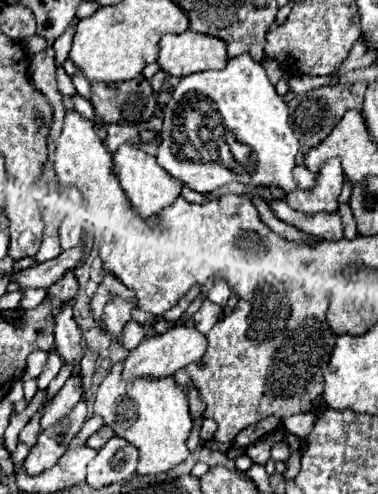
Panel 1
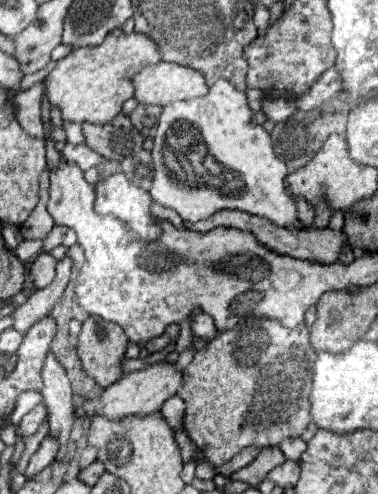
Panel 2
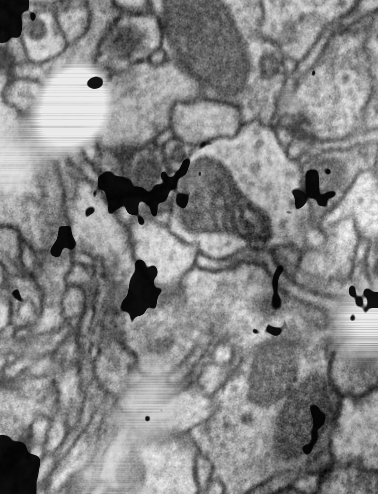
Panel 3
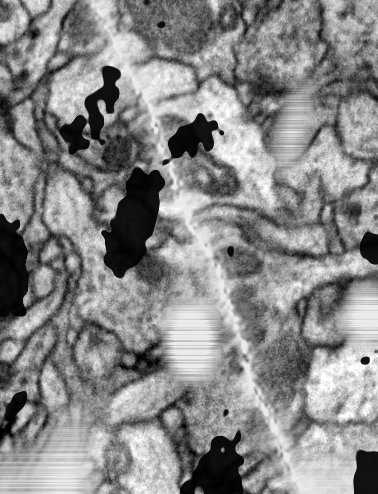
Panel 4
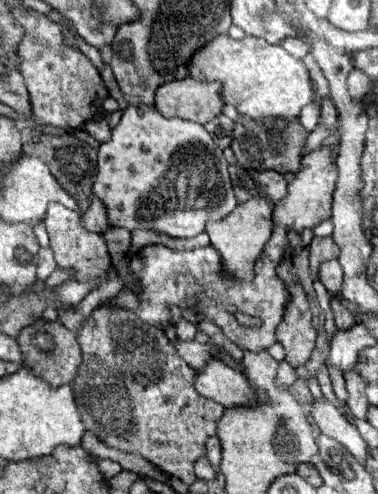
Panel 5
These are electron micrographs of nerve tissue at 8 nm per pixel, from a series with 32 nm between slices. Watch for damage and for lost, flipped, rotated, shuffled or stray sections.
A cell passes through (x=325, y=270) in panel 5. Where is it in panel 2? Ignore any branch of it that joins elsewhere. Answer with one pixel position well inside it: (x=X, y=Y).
(x=44, y=270)

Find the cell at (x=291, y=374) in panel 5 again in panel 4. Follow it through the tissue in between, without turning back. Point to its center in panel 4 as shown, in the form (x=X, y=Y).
(x=121, y=376)

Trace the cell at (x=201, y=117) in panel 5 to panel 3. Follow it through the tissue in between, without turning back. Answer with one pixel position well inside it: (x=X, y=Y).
(x=198, y=121)

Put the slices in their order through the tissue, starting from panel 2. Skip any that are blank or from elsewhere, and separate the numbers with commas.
2, 4, 1, 3, 5

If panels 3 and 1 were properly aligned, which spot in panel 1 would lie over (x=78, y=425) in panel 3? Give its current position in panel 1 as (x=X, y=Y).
(x=74, y=357)

